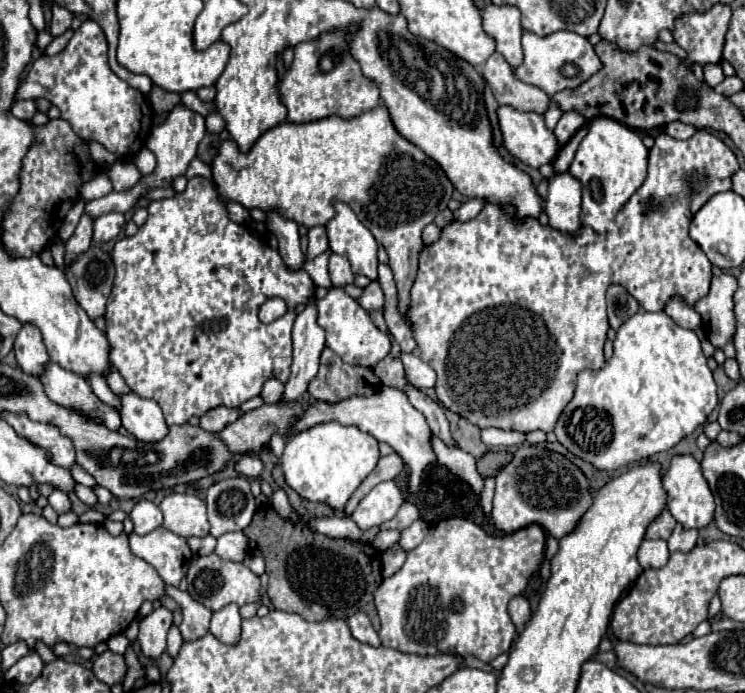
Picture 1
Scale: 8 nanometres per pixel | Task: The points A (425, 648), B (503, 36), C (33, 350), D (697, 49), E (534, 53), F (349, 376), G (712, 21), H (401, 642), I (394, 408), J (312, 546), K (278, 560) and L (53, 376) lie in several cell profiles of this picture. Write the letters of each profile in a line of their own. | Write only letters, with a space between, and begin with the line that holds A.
A H
B
C
D G
E
F
I
J K
L

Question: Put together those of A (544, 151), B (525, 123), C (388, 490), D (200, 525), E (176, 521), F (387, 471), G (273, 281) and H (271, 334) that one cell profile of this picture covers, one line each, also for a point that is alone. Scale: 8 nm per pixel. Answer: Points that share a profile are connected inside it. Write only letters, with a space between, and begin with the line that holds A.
A B
C
D E
F
G H

